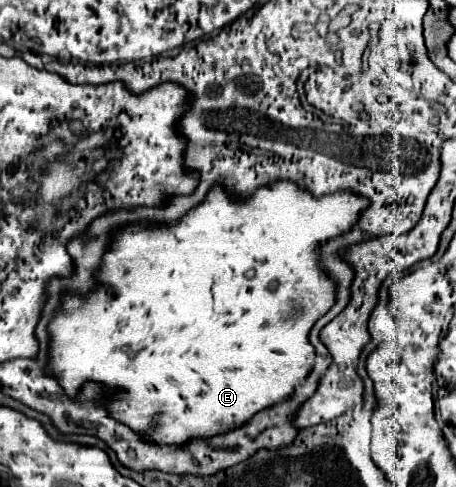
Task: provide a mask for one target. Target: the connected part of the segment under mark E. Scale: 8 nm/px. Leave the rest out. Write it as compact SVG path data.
M281 181L275 185L267 185L263 189L257 189L251 201L239 201L239 203L231 201L231 197L221 187L215 187L209 191L207 199L199 207L191 209L175 225L159 225L159 227L133 225L133 227L125 227L117 231L113 235L111 251L107 251L103 257L103 265L99 271L101 285L97 287L99 291L97 301L91 301L91 295L87 295L85 299L77 295L65 295L59 313L49 323L49 333L51 333L51 349L49 349L51 359L47 367L51 369L49 373L59 377L63 389L71 397L79 391L79 385L83 385L83 381L99 381L111 389L123 387L125 393L117 391L107 405L107 409L111 409L109 411L111 417L129 425L145 439L161 443L161 445L183 443L193 437L211 437L211 433L225 433L229 429L235 429L237 425L243 425L257 411L273 403L285 401L293 393L295 385L309 375L313 367L313 359L315 359L315 351L307 339L309 329L335 303L335 283L323 273L323 269L319 269L317 245L327 241L329 237L335 237L351 229L351 225L355 225L355 219L359 219L359 213L367 205L369 203L363 197L355 197L347 191L339 191L339 193L323 195L323 197L311 197L311 193L299 189L291 181Z

